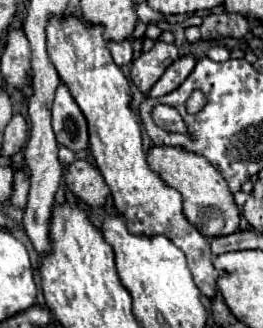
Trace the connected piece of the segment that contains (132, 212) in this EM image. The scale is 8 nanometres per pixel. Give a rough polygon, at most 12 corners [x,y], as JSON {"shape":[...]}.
{"shape":[[50,19],[50,61],[88,121],[130,233],[168,237],[202,295],[222,273],[150,169],[100,25]]}

